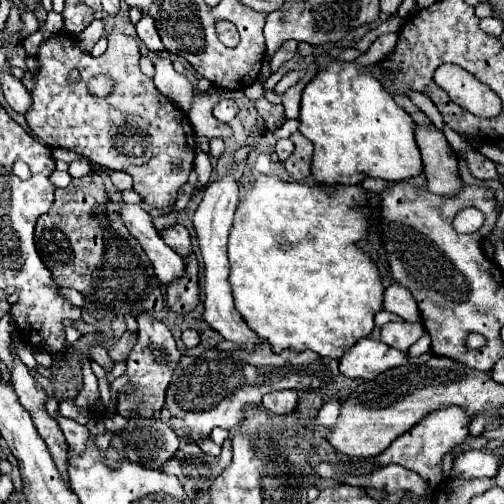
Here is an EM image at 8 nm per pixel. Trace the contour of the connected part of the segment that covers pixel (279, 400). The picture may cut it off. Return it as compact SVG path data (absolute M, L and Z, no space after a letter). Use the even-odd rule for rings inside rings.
M280 390L270 392L262 398L262 406L270 410L272 414L290 414L296 410L298 404L298 392L296 390Z

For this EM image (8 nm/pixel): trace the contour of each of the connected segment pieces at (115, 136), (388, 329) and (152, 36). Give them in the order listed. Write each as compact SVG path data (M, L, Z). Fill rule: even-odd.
M58 32L52 34L44 44L40 46L38 60L42 64L40 72L36 74L36 88L32 90L32 108L26 114L26 122L30 130L46 142L50 148L66 148L72 150L90 162L96 162L100 166L112 168L112 170L122 170L134 178L132 188L142 196L146 204L158 210L166 210L174 206L178 188L186 184L188 174L192 172L194 166L194 128L186 116L186 112L174 104L170 98L162 96L154 82L142 74L140 70L140 52L138 44L134 38L126 34L110 34L108 36L108 50L100 56L94 58L90 54L84 54L76 48L76 42L70 34ZM72 68L80 70L80 80L76 84L68 82L68 74ZM106 74L116 82L114 92L108 98L96 98L90 96L86 90L86 82L92 76Z
M390 322L382 328L382 340L386 346L400 350L402 354L408 352L408 348L424 334L422 324L412 322Z
M142 16L142 20L136 24L136 34L146 44L146 48L150 52L162 52L164 50L162 40L160 40L160 36L158 36L158 32L156 32L150 16Z

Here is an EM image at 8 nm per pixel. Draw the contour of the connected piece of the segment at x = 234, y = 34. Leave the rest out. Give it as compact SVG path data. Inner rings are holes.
M225 20L217 22L215 29L220 42L222 42L224 46L234 48L234 46L239 43L240 37L237 28L231 22Z

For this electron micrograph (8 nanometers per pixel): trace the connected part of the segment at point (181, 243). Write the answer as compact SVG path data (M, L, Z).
M176 224L176 226L160 232L160 236L162 236L162 240L164 240L176 254L180 254L182 258L188 258L188 254L192 252L190 236L188 236L188 230L186 230L184 226Z

